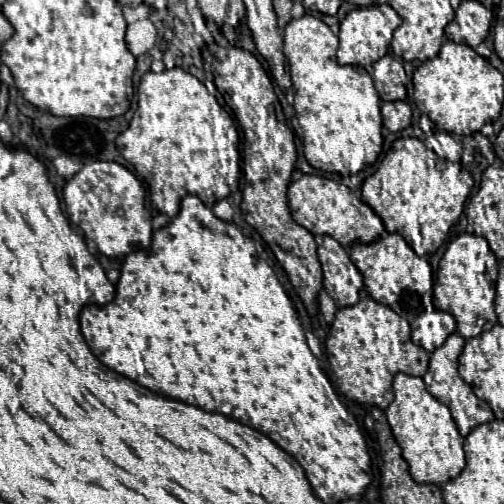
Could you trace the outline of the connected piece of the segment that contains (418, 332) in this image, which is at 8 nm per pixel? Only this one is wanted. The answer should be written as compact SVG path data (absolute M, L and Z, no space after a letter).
M446 311L424 313L418 319L414 319L414 323L412 323L412 341L416 345L422 345L428 353L432 353L454 331L456 331L456 321L450 313L446 313Z

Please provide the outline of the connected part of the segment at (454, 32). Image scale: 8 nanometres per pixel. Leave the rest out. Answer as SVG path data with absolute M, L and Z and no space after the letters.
M462 1L456 17L446 25L446 37L454 43L464 43L476 49L488 35L492 25L492 11L478 1Z

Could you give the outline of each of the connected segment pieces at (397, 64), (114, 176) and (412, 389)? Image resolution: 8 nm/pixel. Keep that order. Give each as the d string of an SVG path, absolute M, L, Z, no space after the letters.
M386 55L372 65L372 79L382 101L407 99L406 84L410 78L405 72L403 63L394 59L392 55Z
M94 161L84 165L64 187L64 203L66 213L72 225L76 225L86 239L94 241L98 251L108 257L126 257L132 251L142 251L150 247L152 241L152 215L144 207L144 187L134 173L130 173L124 165L114 161Z
M406 373L394 375L394 401L386 409L386 419L390 423L392 435L402 449L402 457L408 463L408 471L416 483L432 483L442 487L450 479L458 477L466 465L462 435L450 415L450 409L434 399L420 377L410 377Z

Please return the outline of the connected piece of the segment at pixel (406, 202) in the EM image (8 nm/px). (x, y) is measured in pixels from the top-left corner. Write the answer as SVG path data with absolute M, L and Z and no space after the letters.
M416 137L394 141L374 175L362 185L362 201L374 209L388 233L398 233L416 255L432 255L446 239L450 227L462 215L474 187L472 175L460 165L440 159Z

